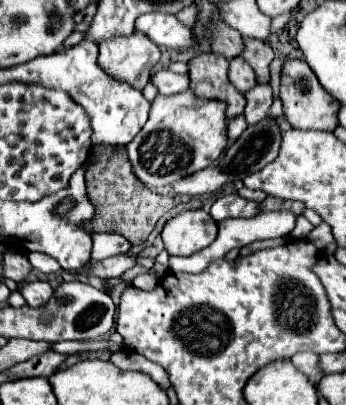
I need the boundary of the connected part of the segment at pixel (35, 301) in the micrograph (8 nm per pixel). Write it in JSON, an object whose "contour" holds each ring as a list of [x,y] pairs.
{"contour":[[[33,280],[33,282],[23,282],[21,294],[29,306],[41,306],[49,300],[49,296],[53,294],[53,288],[43,280]]]}

